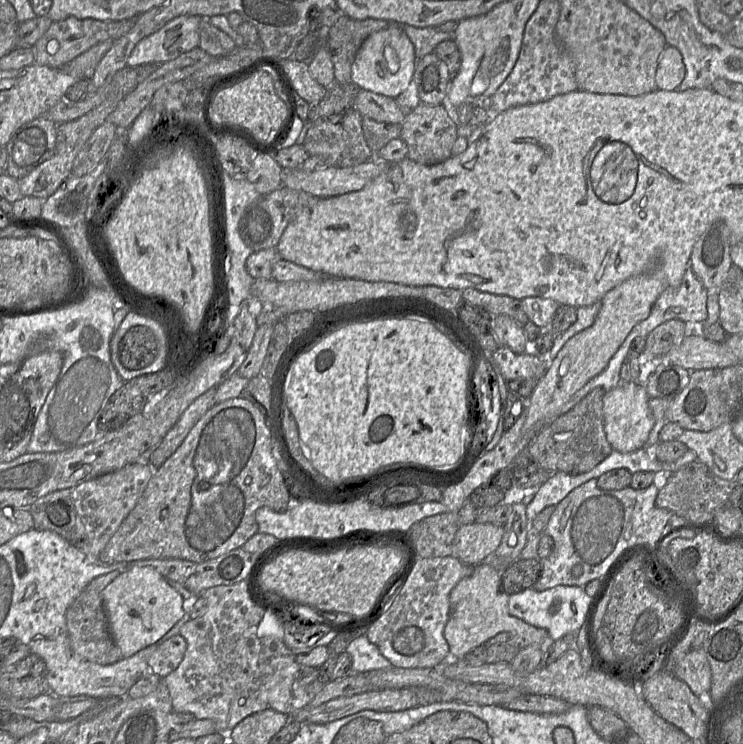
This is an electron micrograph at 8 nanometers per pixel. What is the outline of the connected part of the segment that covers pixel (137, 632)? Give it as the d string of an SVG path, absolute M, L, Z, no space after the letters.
M134 567L119 574L102 592L102 604L114 643L123 657L158 642L185 616L183 596L152 567Z

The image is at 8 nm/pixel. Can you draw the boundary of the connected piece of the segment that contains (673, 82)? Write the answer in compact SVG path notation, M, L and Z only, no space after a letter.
M667 45L659 60L656 72L657 89L673 91L686 75L683 57L678 49Z

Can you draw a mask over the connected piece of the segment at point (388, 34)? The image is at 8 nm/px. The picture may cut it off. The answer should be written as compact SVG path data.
M399 24L371 33L362 43L352 64L351 82L359 88L394 99L411 82L416 68L414 45Z

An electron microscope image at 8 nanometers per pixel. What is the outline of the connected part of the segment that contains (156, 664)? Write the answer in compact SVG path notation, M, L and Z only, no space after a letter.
M179 634L162 642L149 657L151 672L161 678L170 674L181 663L186 647L186 640Z

